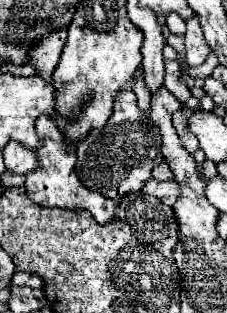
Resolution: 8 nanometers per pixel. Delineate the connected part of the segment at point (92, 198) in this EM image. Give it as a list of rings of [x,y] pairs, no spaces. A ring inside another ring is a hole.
[[[41,117],[37,119],[37,135],[43,141],[43,147],[35,151],[41,167],[37,171],[29,171],[25,177],[25,189],[27,189],[27,197],[41,205],[41,207],[59,207],[59,209],[71,209],[71,211],[89,211],[93,215],[93,219],[99,225],[109,223],[115,217],[115,211],[119,207],[119,203],[113,203],[113,199],[107,199],[101,193],[89,191],[87,187],[81,185],[81,181],[77,179],[75,171],[73,171],[73,163],[75,163],[75,155],[73,155],[73,145],[69,139],[65,139],[65,135],[59,131],[59,127],[53,123],[53,119],[49,117]]]

